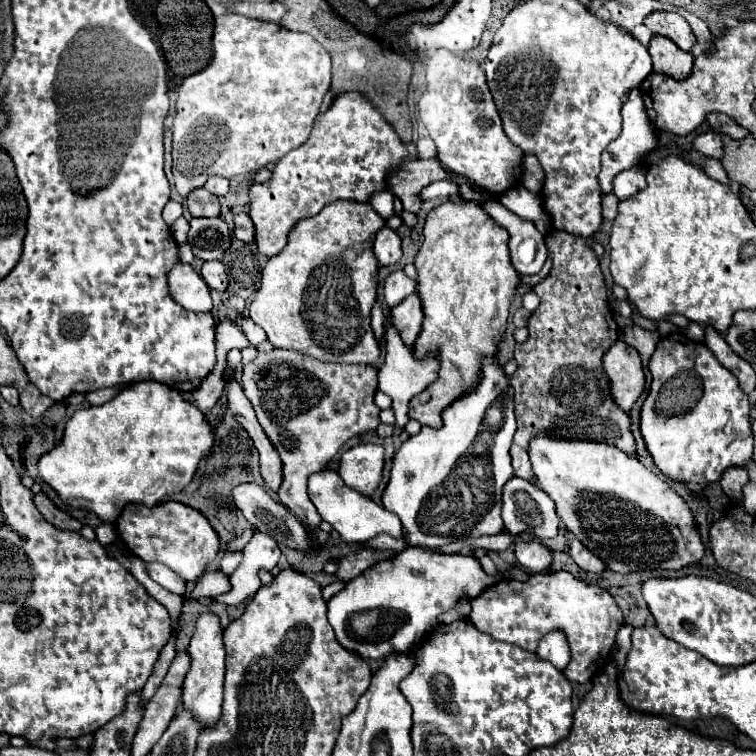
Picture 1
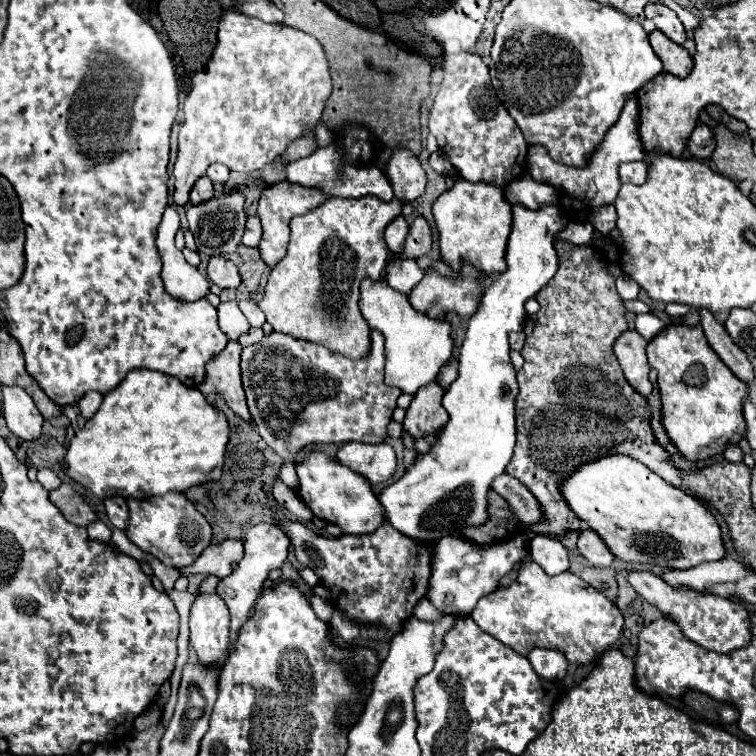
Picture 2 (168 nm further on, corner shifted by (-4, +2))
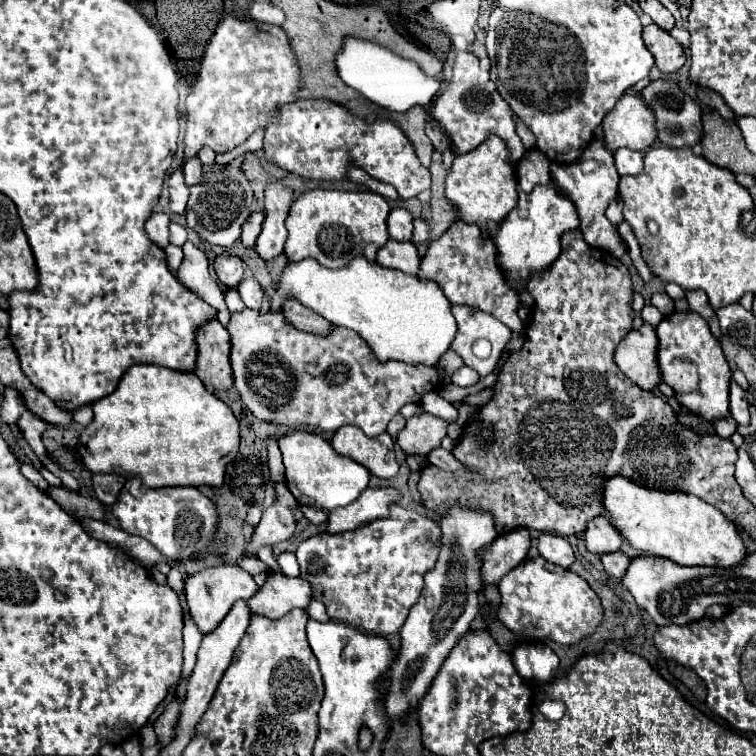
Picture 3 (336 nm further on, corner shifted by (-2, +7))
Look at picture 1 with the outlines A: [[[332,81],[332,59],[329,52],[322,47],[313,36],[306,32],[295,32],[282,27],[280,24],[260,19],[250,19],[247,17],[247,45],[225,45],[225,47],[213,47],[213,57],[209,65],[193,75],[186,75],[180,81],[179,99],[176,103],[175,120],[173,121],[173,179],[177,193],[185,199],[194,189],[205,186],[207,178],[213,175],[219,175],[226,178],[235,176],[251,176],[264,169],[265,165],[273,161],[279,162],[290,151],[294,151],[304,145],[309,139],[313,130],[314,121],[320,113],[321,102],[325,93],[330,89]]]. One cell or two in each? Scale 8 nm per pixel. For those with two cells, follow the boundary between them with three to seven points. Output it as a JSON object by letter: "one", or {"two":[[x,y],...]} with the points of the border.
{"A":"one"}

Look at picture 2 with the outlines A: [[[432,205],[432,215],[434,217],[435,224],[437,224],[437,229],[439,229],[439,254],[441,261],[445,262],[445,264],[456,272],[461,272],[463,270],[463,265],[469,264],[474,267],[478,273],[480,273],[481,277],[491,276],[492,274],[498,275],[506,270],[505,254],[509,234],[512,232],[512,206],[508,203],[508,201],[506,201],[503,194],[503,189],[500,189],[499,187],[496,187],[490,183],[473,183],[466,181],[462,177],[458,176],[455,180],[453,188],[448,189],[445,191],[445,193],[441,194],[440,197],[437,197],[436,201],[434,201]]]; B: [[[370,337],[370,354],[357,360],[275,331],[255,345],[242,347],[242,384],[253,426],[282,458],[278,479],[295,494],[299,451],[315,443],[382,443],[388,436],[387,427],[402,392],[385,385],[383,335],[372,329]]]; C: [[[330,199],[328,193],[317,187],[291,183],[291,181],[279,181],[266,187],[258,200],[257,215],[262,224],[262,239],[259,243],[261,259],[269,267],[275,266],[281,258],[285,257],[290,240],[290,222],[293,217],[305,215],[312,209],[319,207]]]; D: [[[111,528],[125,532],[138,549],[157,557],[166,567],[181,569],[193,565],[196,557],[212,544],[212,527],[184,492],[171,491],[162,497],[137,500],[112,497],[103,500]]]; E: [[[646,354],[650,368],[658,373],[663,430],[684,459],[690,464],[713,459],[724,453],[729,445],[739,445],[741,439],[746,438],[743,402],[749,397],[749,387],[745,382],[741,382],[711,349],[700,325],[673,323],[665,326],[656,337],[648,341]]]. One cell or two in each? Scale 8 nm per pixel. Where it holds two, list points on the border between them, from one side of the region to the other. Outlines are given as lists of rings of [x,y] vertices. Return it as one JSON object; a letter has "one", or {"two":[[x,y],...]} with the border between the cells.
{"A":"one","B":"one","C":"one","D":{"two":[[127,500],[129,516],[125,531]]},"E":"one"}

